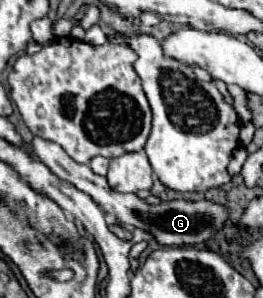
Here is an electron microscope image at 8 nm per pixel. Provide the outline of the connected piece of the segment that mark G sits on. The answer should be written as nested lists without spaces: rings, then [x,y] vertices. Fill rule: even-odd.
[[[35,137],[33,139],[35,145],[35,155],[63,181],[69,181],[71,185],[75,185],[79,191],[87,193],[97,205],[99,209],[103,209],[103,213],[117,217],[117,221],[123,227],[137,227],[143,229],[147,233],[153,235],[153,239],[161,245],[161,247],[183,247],[183,245],[203,245],[209,239],[215,237],[215,233],[219,233],[223,229],[223,225],[231,219],[231,209],[223,203],[211,201],[211,199],[173,199],[173,201],[161,201],[157,205],[151,205],[149,201],[137,197],[135,193],[119,193],[115,189],[111,189],[107,185],[107,179],[101,175],[95,175],[91,171],[89,165],[81,165],[75,163],[57,143],[45,141]]]

